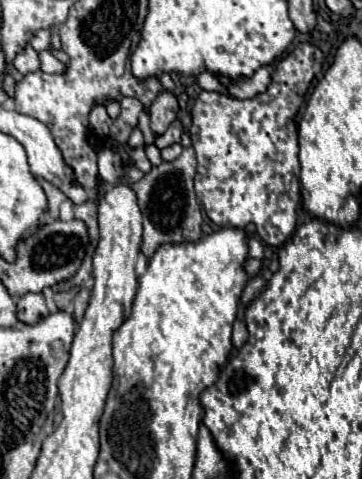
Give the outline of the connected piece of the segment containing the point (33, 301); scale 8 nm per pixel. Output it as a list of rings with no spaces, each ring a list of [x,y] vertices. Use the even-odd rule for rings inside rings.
[[[26,294],[18,300],[18,318],[24,324],[36,324],[38,320],[46,318],[50,312],[46,308],[42,294]]]

